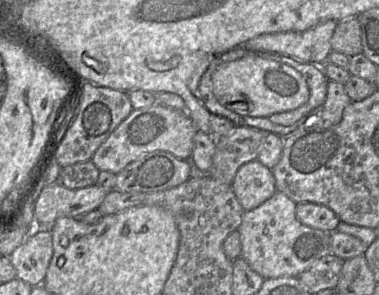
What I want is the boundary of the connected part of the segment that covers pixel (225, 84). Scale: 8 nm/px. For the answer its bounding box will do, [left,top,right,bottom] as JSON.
[211,57,309,117]

